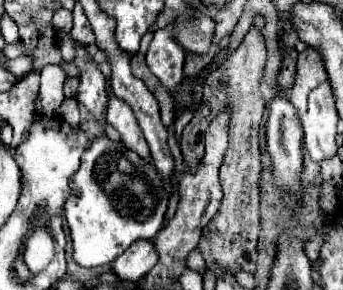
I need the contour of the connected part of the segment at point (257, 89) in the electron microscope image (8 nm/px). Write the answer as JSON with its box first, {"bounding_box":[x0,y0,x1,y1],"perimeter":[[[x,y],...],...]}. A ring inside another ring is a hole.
{"bounding_box":[180,26,266,274],"perimeter":[[[254,26],[248,30],[244,36],[242,44],[236,48],[236,52],[224,62],[224,66],[218,66],[214,72],[208,74],[204,82],[204,98],[200,108],[196,110],[194,118],[186,124],[180,140],[182,156],[186,158],[186,142],[200,142],[200,136],[206,132],[206,126],[228,106],[230,108],[230,124],[228,124],[228,134],[230,134],[230,150],[228,156],[222,164],[222,186],[224,186],[224,198],[220,204],[218,214],[206,224],[206,230],[202,232],[200,238],[200,252],[206,260],[206,266],[216,272],[222,268],[228,268],[232,274],[238,270],[254,272],[256,270],[256,244],[258,244],[258,234],[260,234],[260,170],[262,170],[262,160],[260,160],[260,124],[262,116],[266,110],[266,96],[264,96],[264,84],[262,84],[262,74],[264,74],[264,64],[266,64],[266,44],[264,36],[260,30]]]}

